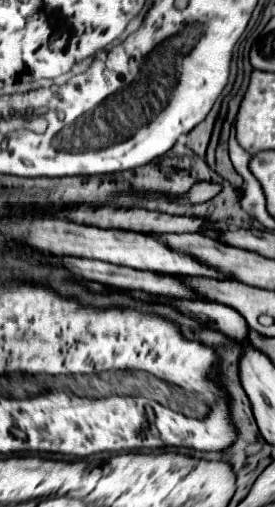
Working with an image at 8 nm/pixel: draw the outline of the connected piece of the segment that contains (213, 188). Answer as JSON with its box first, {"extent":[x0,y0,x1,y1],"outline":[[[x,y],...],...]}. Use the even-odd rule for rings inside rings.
{"extent":[188,182,222,204],"outline":[[[196,182],[192,186],[192,190],[188,192],[188,200],[192,204],[200,204],[200,202],[208,202],[212,200],[214,196],[218,196],[222,190],[220,184],[214,184],[214,182]]]}

